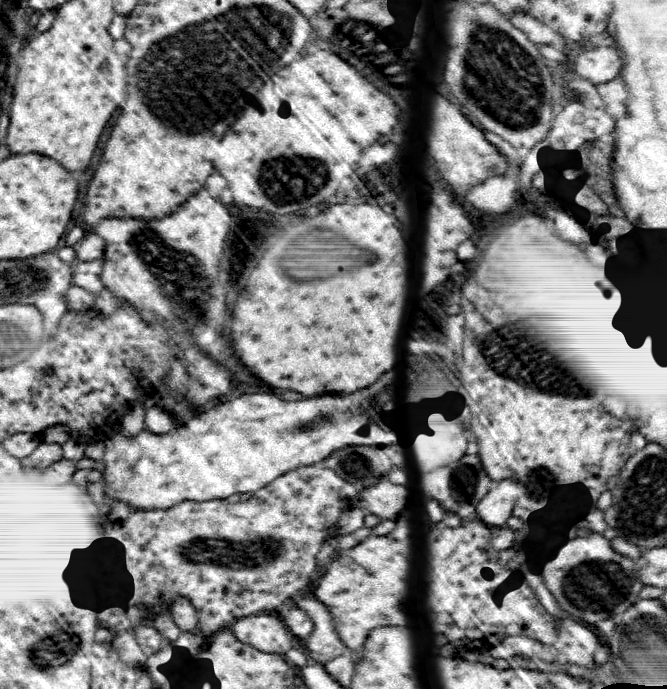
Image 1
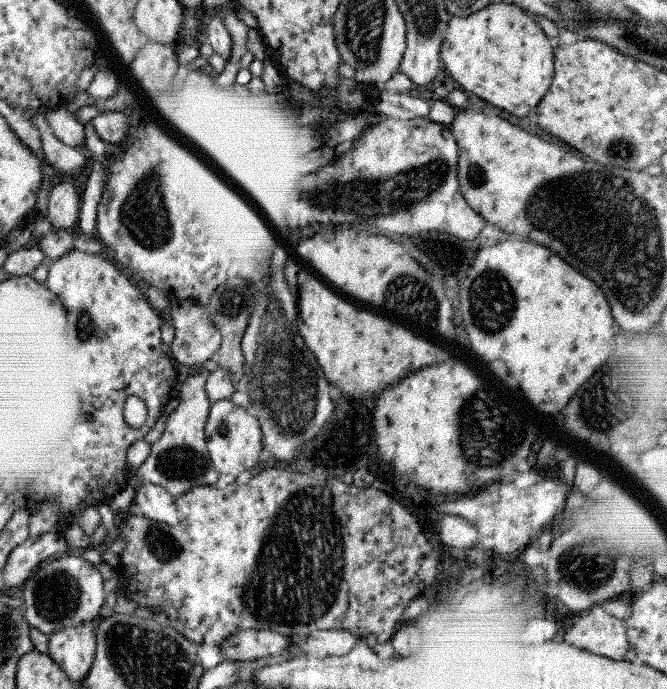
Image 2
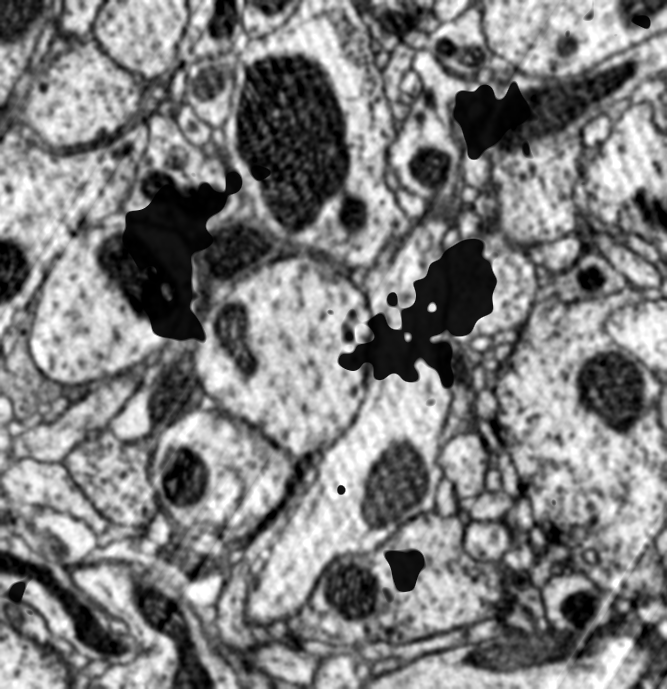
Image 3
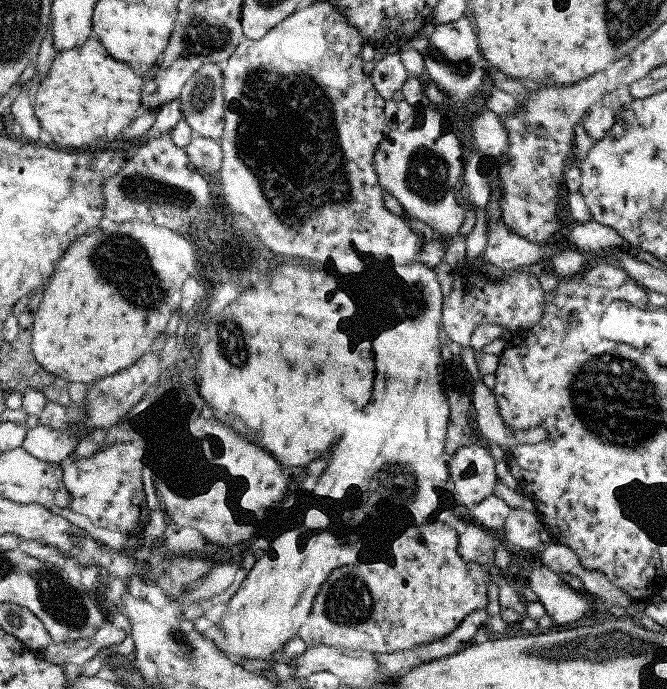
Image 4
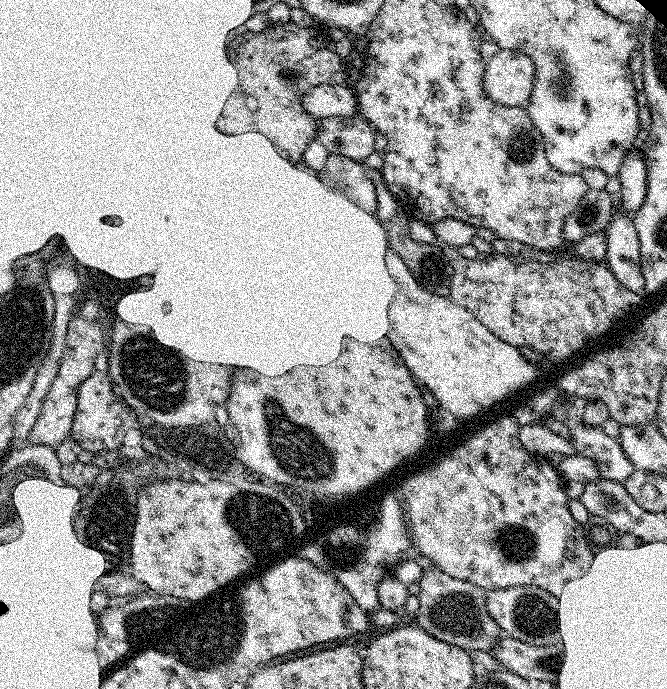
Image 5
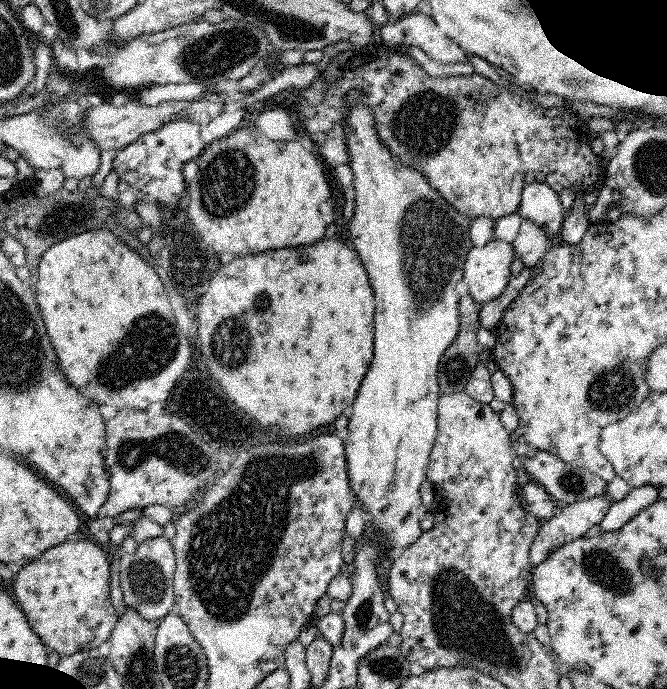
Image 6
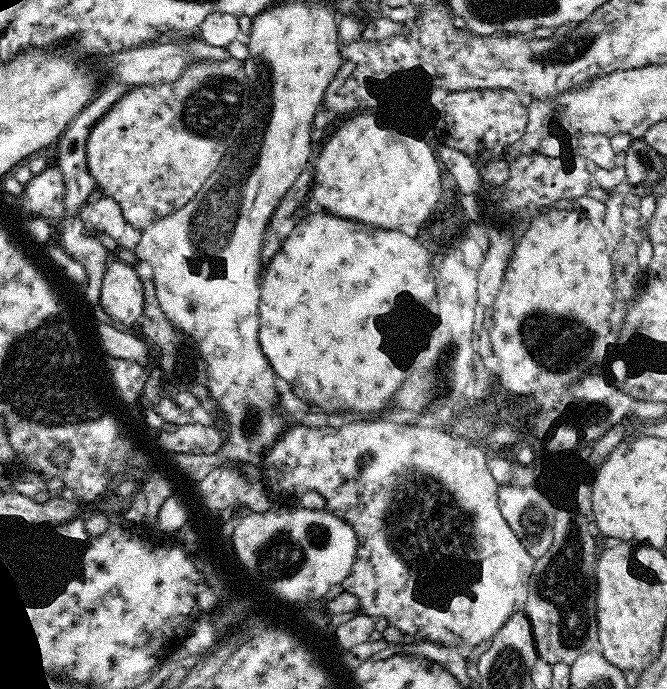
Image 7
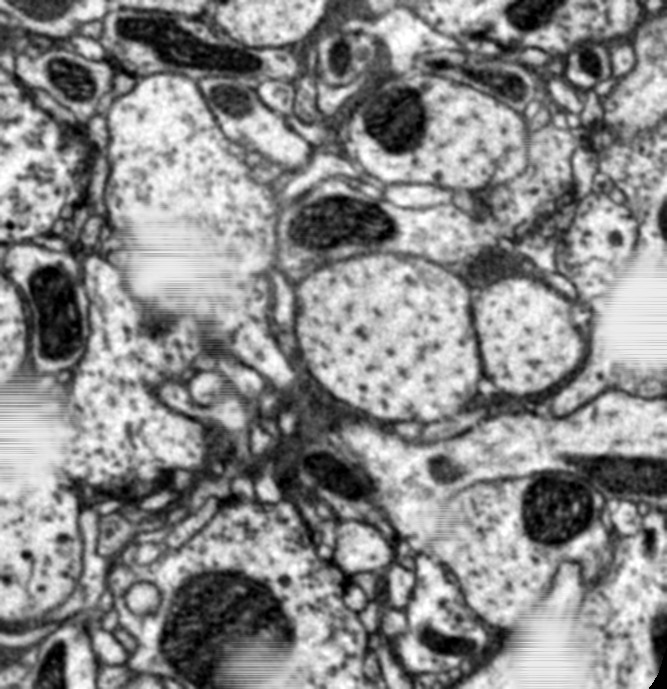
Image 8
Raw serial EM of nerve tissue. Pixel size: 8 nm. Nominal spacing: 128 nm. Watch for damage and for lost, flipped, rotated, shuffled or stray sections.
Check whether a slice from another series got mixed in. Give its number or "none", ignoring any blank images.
none

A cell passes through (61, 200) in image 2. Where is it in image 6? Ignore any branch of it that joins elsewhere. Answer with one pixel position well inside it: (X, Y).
(570, 521)

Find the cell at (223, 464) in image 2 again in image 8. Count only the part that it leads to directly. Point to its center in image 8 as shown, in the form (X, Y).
(360, 550)

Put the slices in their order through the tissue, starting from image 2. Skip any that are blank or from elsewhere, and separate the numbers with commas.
2, 1, 5, 6, 3, 4, 7, 8

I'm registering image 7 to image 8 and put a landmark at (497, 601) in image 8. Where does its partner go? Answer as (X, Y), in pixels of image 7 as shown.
(104, 138)

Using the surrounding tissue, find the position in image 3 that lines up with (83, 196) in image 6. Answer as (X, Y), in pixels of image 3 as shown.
(50, 417)

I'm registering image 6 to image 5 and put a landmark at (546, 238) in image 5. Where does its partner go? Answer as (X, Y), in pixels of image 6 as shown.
(537, 462)

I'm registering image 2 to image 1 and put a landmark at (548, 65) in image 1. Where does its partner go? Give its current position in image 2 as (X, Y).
(594, 605)

